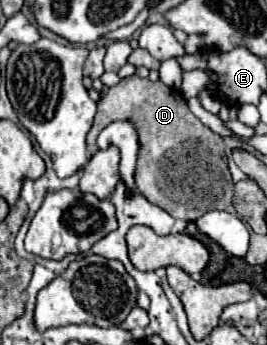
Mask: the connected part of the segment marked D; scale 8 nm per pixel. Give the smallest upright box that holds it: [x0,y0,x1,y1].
[87,75,223,221]

